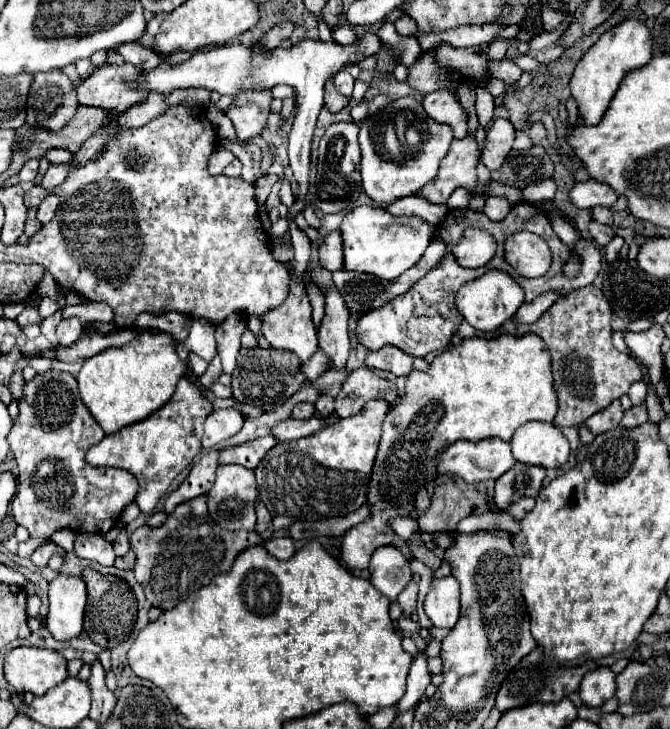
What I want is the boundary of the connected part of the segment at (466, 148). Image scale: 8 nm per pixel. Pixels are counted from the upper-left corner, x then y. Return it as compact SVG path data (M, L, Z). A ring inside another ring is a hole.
M468 134L462 140L452 140L450 150L440 164L440 174L432 182L428 182L416 196L428 200L430 204L446 204L448 196L456 188L476 190L480 184L476 176L476 164L478 146L474 136Z

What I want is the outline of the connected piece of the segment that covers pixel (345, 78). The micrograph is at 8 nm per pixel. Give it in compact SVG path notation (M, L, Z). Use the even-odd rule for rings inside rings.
M338 72L334 76L334 86L336 86L336 92L350 98L352 94L352 88L354 88L354 78L348 74L348 72Z

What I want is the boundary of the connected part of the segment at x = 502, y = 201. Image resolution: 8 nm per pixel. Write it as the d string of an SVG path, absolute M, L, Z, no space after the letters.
M490 196L486 200L486 206L484 208L488 208L488 218L492 218L492 220L504 220L506 214L508 214L508 210L512 208L512 204L506 198Z

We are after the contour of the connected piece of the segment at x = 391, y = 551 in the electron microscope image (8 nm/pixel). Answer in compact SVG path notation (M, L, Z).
M382 546L372 554L370 560L370 582L390 602L396 600L398 592L412 580L408 558L396 546Z

